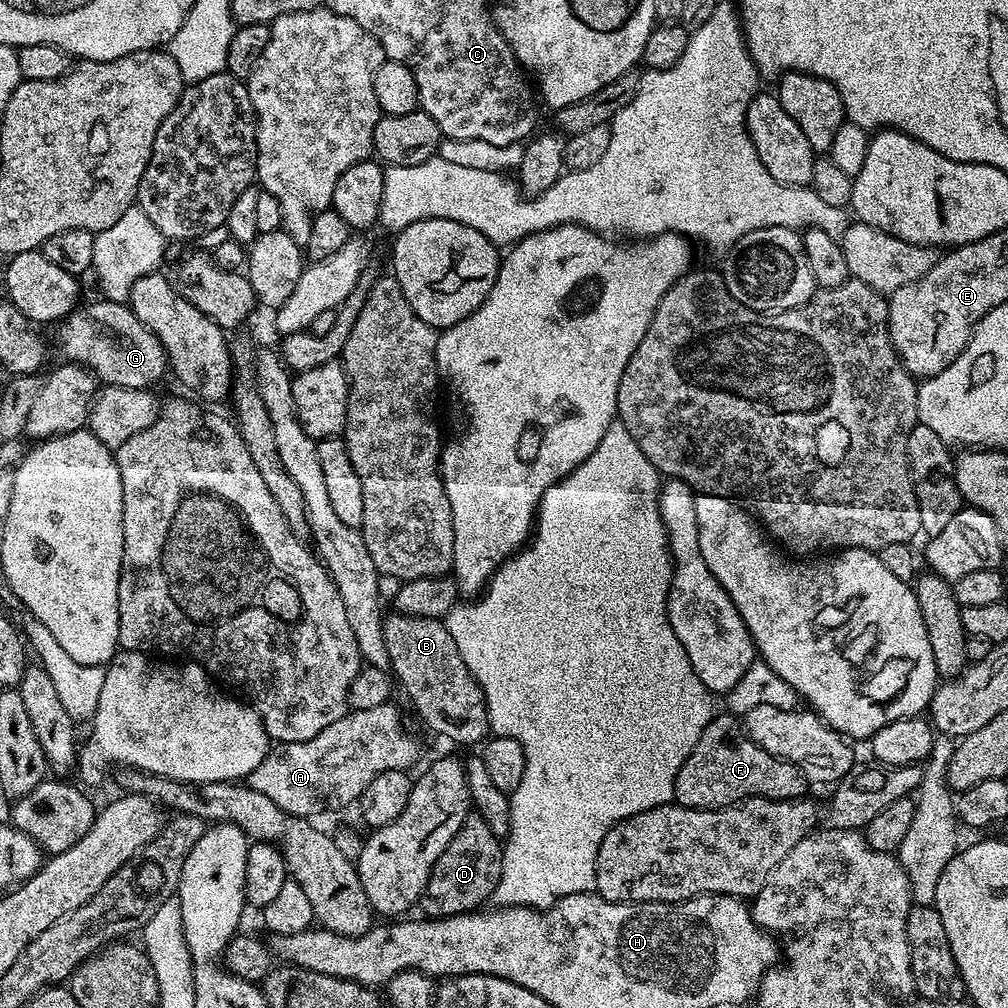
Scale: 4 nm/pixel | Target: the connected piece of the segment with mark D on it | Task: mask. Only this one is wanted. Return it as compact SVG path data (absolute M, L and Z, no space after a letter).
M470 812L459 827L458 834L450 840L449 846L442 852L442 857L435 863L431 878L428 879L418 901L419 908L431 919L444 919L479 909L484 900L486 902L491 899L501 880L503 857L500 838L490 830L481 815Z

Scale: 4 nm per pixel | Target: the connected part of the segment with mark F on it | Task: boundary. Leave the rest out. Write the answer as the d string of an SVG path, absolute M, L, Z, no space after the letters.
M718 714L708 723L706 730L702 730L702 738L698 738L698 746L690 750L690 758L682 762L682 770L678 770L674 782L674 800L684 808L731 808L753 796L767 800L799 800L809 788L808 779L801 774L798 766L782 758L774 758L774 754L766 754L762 746L748 739L741 721L735 715Z

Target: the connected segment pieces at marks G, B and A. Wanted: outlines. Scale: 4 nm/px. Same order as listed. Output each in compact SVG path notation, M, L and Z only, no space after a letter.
M97 298L93 304L85 303L83 306L77 307L76 311L71 315L65 316L60 328L60 352L65 361L73 364L80 364L83 368L89 368L96 375L97 381L101 385L107 386L126 386L127 388L147 388L151 389L152 384L156 384L163 378L164 372L169 371L168 355L162 346L162 342L158 342L156 335L150 330L146 330L146 326L142 326L142 322L138 322L138 318L128 307L127 303L118 301L110 301L105 298Z
M391 615L383 617L389 669L395 683L404 687L413 710L424 719L425 726L433 728L438 735L456 744L479 745L490 732L486 698L466 662L462 662L450 630L446 630L443 620Z
M395 703L374 706L374 710L349 710L338 722L330 722L322 734L314 734L306 742L290 742L279 745L269 751L268 757L247 776L246 783L254 790L266 794L270 802L274 802L283 812L292 816L317 818L323 812L336 812L339 808L348 808L357 803L366 786L378 778L378 774L386 774L386 770L399 772L411 769L411 764L420 756L420 744L416 736L404 725Z

